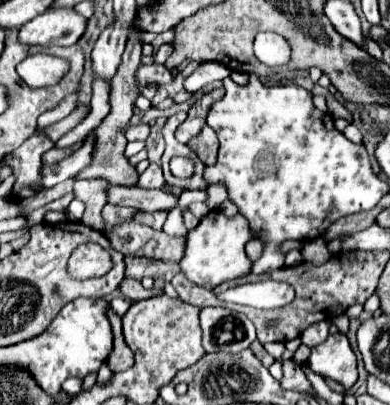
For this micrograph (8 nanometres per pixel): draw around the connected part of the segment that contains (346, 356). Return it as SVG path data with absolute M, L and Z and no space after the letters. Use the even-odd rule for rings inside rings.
M345 333L329 335L321 345L315 345L309 365L319 375L335 379L345 389L351 389L357 381L357 357Z

